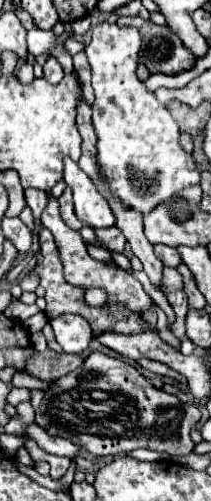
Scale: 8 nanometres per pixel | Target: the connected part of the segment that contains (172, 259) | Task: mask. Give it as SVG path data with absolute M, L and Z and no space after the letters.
M154 244L154 252L156 252L156 256L164 262L164 266L172 266L172 268L176 268L176 266L182 262L182 260L180 260L178 250L176 250L176 248L172 248L172 246Z

